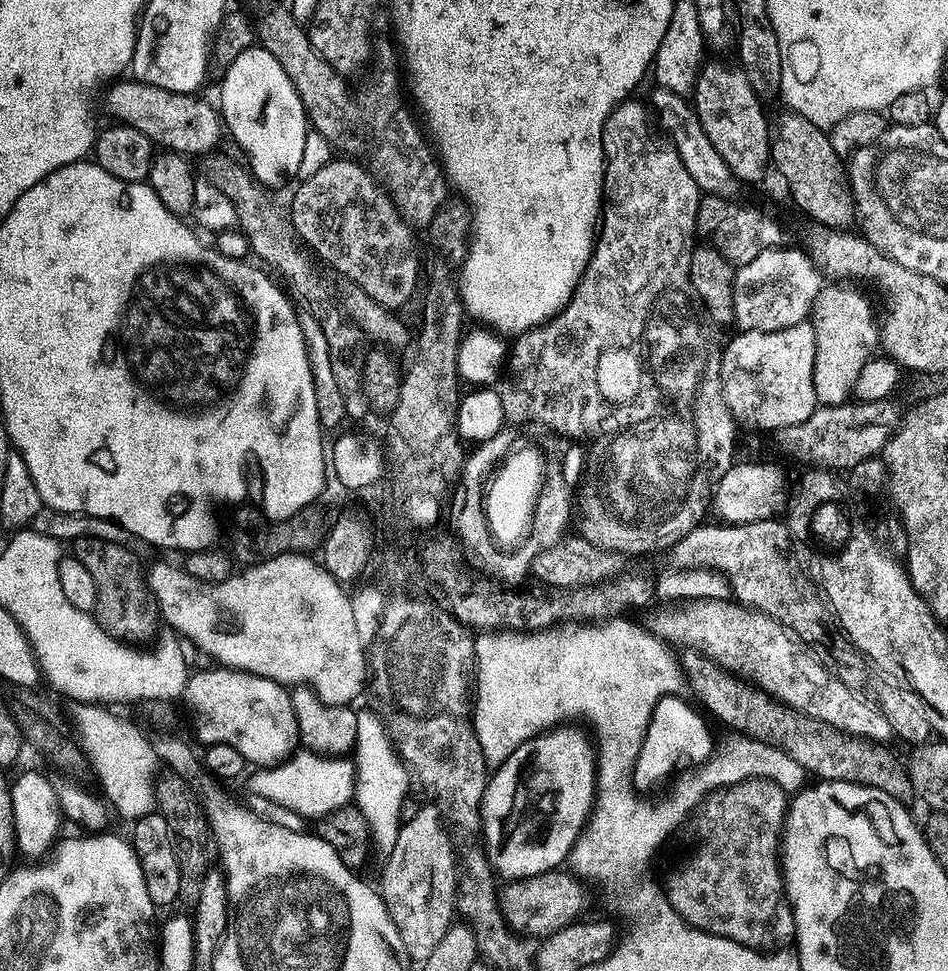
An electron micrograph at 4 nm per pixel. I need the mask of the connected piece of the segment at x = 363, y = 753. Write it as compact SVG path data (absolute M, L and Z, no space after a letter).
M360 710L357 711L356 717L358 718L358 734L354 749L356 774L354 803L368 823L370 840L375 851L377 848L380 856L386 858L398 838L398 830L402 823L400 811L404 808L404 795L408 792L410 777L407 768L400 763L392 743L388 741L386 730L381 726L380 717L375 711Z

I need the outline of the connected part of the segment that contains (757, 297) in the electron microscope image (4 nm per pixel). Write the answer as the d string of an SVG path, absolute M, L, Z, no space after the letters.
M786 246L768 248L736 271L732 318L740 332L780 331L798 325L811 313L814 298L824 286L818 266L805 251Z

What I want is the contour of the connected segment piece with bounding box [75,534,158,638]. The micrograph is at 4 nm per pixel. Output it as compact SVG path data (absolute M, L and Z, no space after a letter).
M80 534L75 537L80 542L86 542L86 558L90 562L98 562L94 566L86 566L93 575L94 586L98 586L98 602L96 603L95 617L100 625L111 631L117 638L136 636L140 628L152 628L158 624L158 608L150 602L150 589L145 583L146 574L138 563L135 554L128 548L115 546L92 534Z

